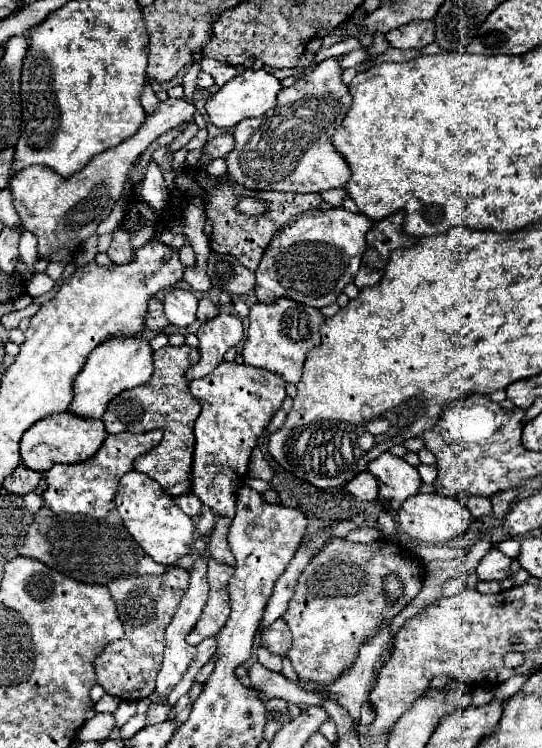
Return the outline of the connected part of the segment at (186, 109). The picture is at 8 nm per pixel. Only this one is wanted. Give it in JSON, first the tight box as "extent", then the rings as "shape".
{"extent":[10,98,194,262],"shape":[[[168,98],[160,102],[154,114],[146,114],[146,120],[138,128],[138,132],[114,148],[108,148],[96,154],[88,166],[76,172],[70,178],[62,178],[44,166],[32,166],[16,172],[10,180],[10,190],[14,192],[14,206],[20,210],[20,220],[26,230],[36,234],[40,258],[50,262],[60,262],[70,256],[74,248],[78,248],[88,236],[92,236],[98,224],[112,212],[118,202],[124,184],[128,182],[128,172],[138,156],[164,132],[180,126],[184,120],[190,122],[194,114],[194,104],[184,102],[182,98]]]}

